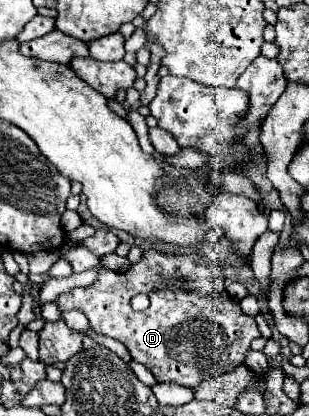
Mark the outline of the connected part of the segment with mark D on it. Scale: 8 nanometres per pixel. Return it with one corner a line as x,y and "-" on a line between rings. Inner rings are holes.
145,251
141,261
131,265
127,273
101,267
95,283
59,295
57,305
61,313
73,309
83,311
93,331
121,341
131,357
145,365
159,383
177,383
183,387
195,387
203,379
241,365
251,341
261,335
255,319
245,315
239,301
225,291
219,267
211,267
211,261
199,253
165,255
159,251
-
169,277
193,279
191,289
163,289
161,281
-
139,293
151,299
145,311
135,311
131,307
131,299

